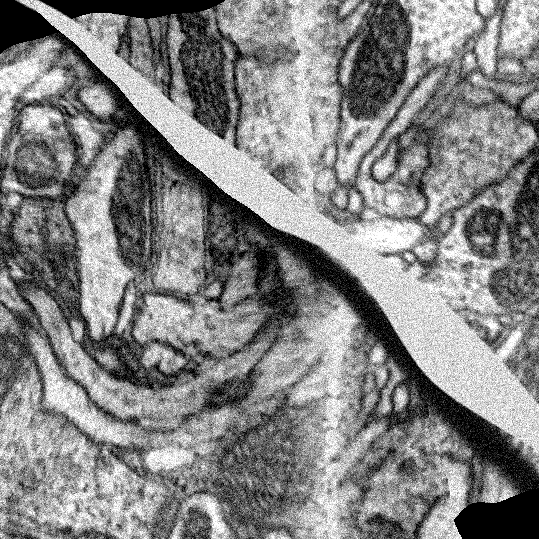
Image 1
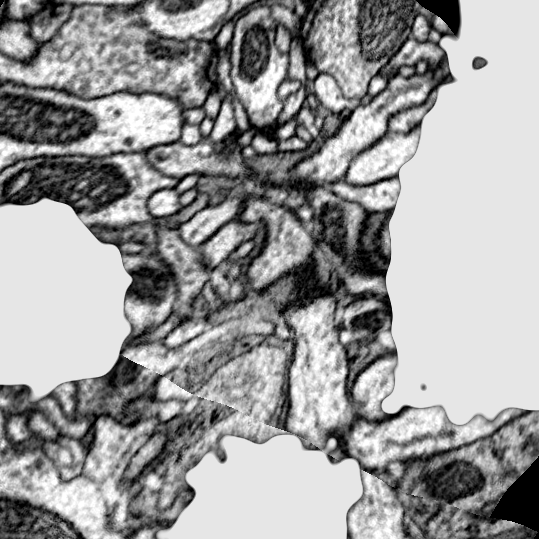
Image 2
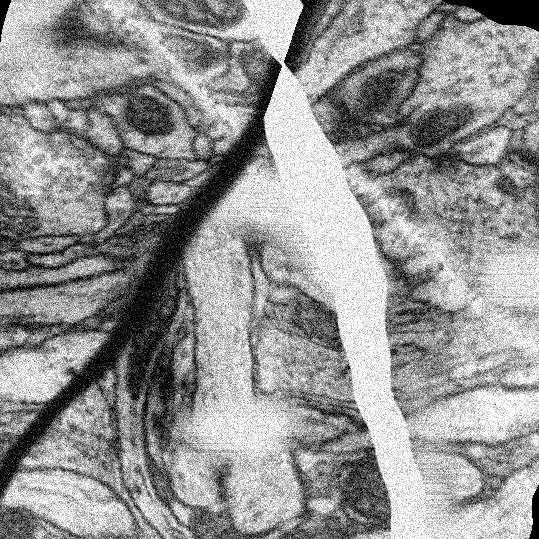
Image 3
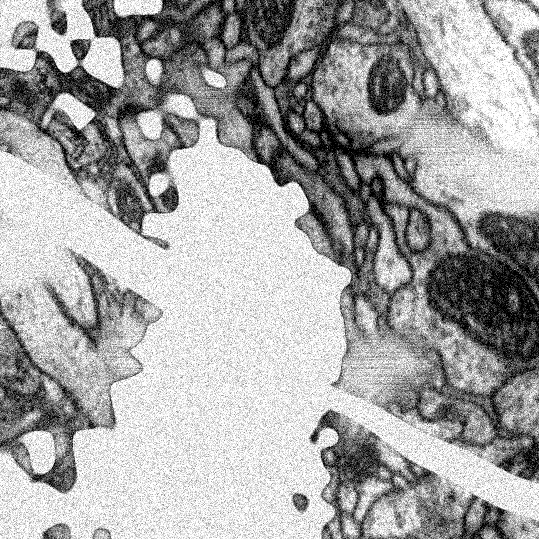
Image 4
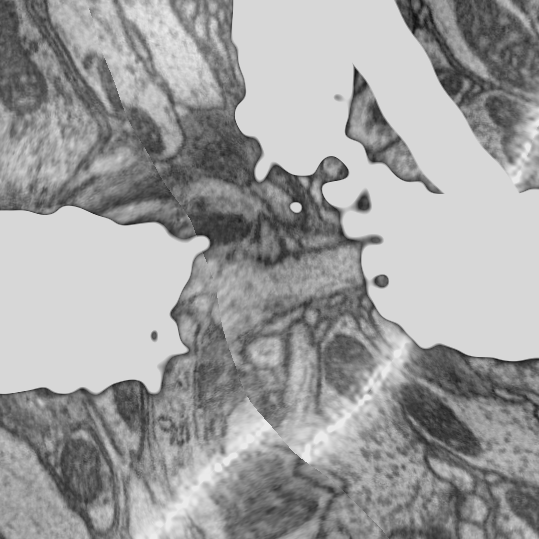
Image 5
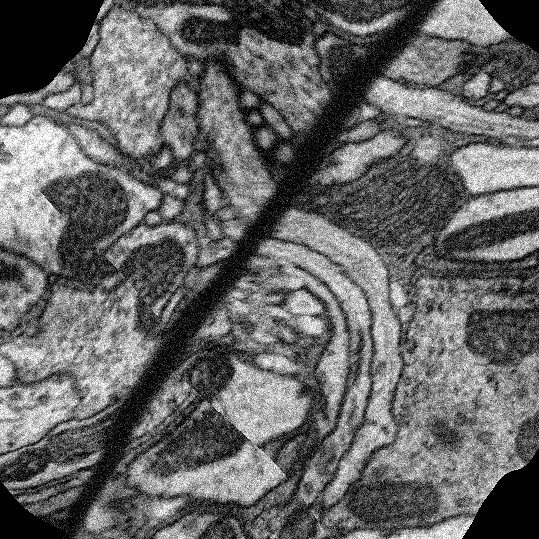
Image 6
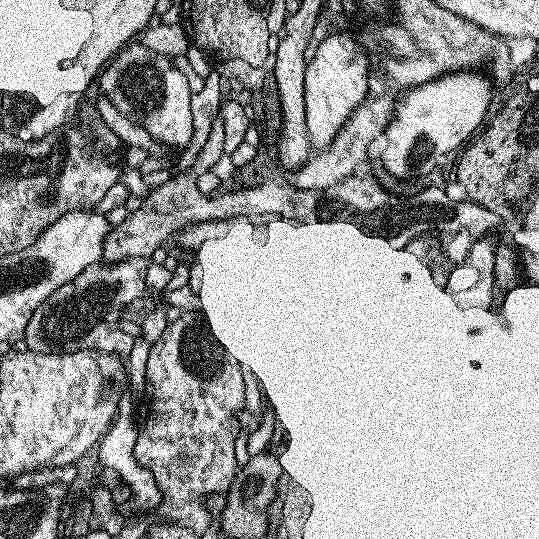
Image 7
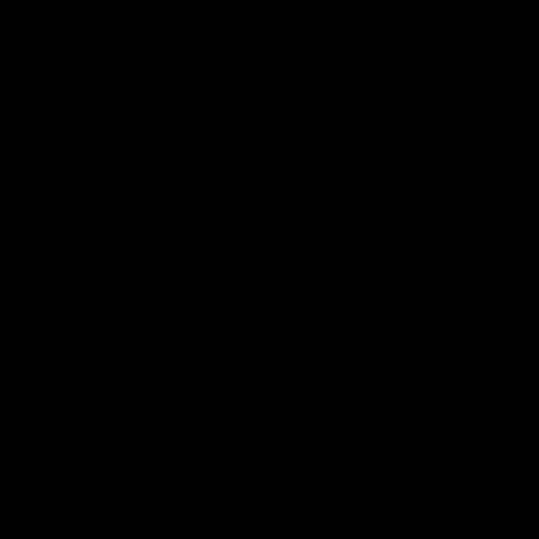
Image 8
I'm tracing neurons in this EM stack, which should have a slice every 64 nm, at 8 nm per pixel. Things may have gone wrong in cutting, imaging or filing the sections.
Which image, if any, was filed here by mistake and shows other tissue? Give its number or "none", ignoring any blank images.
none

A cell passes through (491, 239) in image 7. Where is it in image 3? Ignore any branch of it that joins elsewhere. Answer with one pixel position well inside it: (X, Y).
(199, 483)

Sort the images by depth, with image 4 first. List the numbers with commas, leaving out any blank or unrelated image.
4, 2, 7, 3, 5, 1, 6

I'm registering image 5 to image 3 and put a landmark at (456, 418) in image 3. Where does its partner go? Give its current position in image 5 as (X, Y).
(136, 490)

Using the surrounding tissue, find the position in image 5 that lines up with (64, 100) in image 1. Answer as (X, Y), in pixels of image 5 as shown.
(120, 528)

